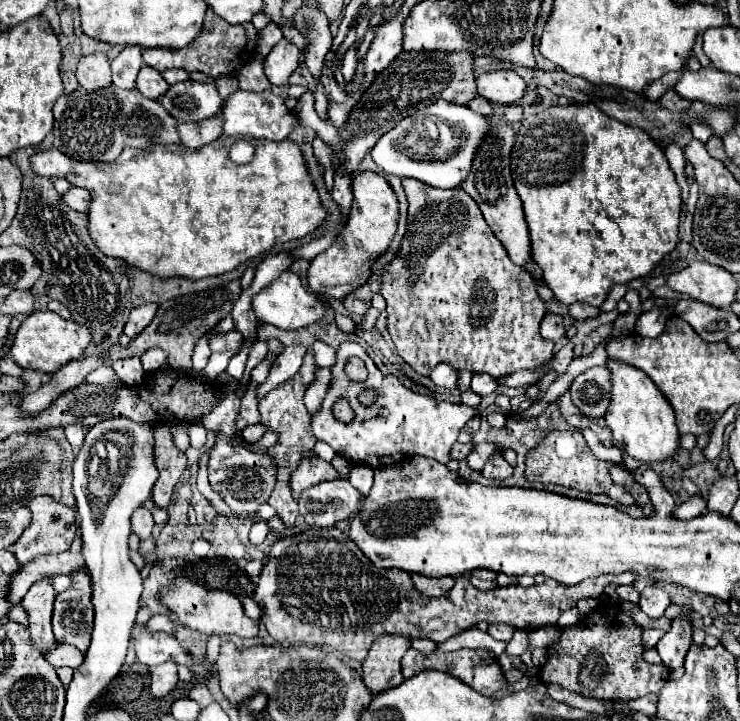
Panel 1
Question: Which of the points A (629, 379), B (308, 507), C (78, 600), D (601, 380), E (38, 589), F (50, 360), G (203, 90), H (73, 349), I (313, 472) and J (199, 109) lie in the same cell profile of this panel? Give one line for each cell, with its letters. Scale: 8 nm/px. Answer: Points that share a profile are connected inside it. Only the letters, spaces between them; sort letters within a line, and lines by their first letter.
A
B
C
D
E
F H
G J
I

